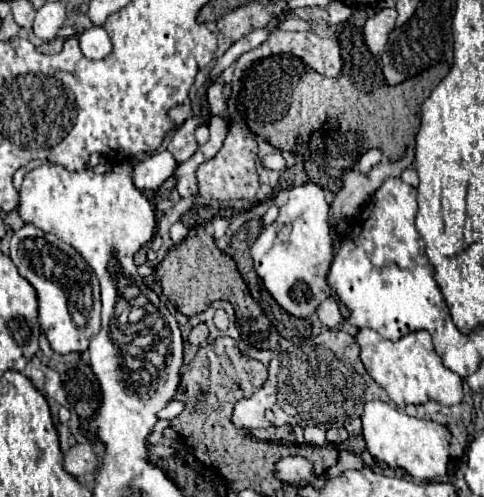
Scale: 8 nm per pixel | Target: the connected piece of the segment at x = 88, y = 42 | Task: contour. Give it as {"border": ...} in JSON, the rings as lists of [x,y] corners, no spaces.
{"border":[[[91,27],[79,35],[81,41],[81,51],[89,59],[103,59],[111,53],[113,45],[103,27]]]}

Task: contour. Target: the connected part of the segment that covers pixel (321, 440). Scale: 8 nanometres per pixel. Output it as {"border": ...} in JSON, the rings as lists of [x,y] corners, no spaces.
{"border":[[[305,427],[305,443],[309,445],[325,445],[325,431],[319,427]]]}

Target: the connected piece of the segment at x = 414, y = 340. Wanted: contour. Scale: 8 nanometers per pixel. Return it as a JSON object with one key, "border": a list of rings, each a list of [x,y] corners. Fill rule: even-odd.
{"border":[[[361,329],[355,339],[361,347],[361,361],[367,373],[387,391],[387,395],[399,407],[419,405],[427,401],[437,401],[441,405],[461,403],[463,379],[443,365],[441,357],[433,349],[433,341],[427,331],[413,331],[399,341],[389,341],[373,329]]]}

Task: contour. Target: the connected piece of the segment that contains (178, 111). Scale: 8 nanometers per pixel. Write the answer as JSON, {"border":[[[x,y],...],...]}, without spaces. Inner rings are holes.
{"border":[[[181,103],[181,105],[175,105],[171,111],[169,111],[169,117],[171,121],[175,123],[175,127],[181,127],[187,119],[191,119],[191,103]]]}

